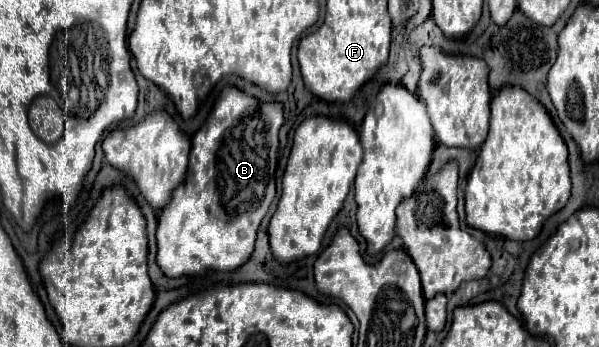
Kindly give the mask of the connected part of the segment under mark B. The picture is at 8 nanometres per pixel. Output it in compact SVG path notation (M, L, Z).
M236 85L220 93L208 119L192 137L184 181L158 213L158 265L164 275L196 275L208 269L234 271L248 261L258 225L276 195L274 173L282 123L282 103L262 103Z

